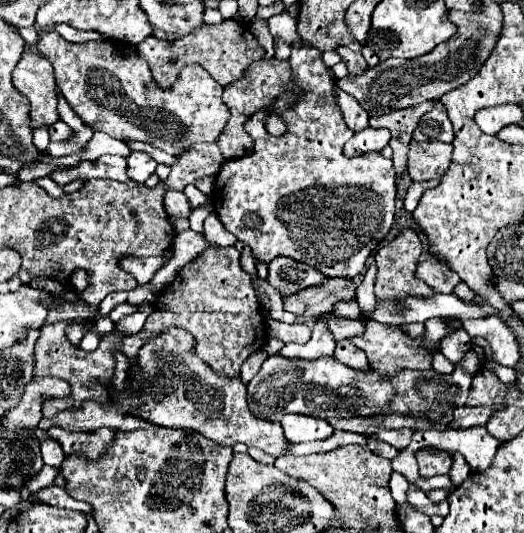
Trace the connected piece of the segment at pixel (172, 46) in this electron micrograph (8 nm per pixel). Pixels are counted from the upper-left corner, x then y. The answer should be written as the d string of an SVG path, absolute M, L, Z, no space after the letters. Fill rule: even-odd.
M224 19L220 25L202 25L194 33L190 33L184 39L178 39L174 43L160 41L156 37L148 37L144 43L140 43L136 47L136 53L142 59L148 59L150 71L152 71L156 83L162 89L168 89L176 81L178 71L188 63L200 63L216 79L218 85L226 87L226 85L234 83L236 79L242 79L242 75L250 67L250 63L262 59L264 49L258 45L258 41L250 33L248 25L238 23L234 19Z

